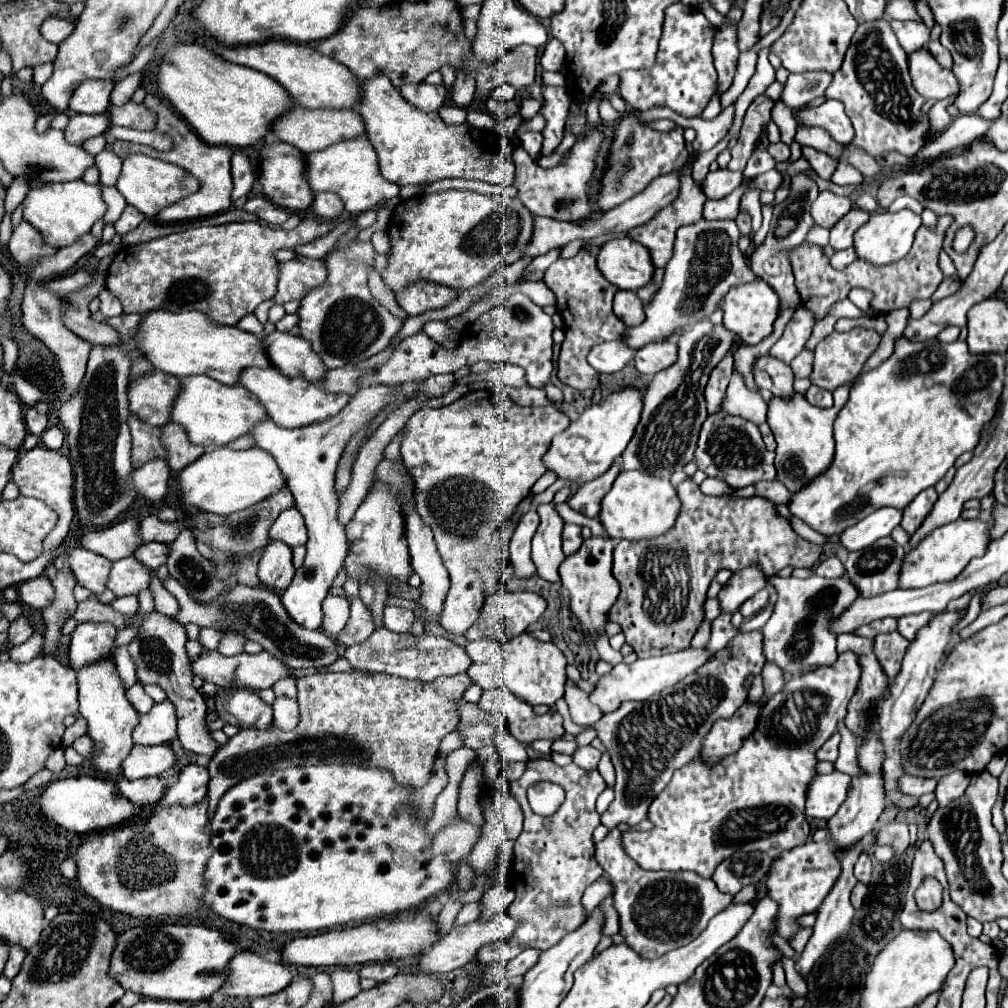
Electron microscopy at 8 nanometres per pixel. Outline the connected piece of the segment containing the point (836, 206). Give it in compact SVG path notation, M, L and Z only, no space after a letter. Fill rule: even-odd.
M819 192L817 200L811 204L811 216L819 226L833 228L835 222L839 222L851 208L851 198L837 196L833 192Z

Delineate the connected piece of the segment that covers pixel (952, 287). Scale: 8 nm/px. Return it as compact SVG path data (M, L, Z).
M945 278L945 280L939 284L939 288L933 292L933 298L931 298L931 300L933 300L933 302L939 302L939 300L951 296L957 288L959 288L959 282L955 282L955 280L951 280L951 278Z

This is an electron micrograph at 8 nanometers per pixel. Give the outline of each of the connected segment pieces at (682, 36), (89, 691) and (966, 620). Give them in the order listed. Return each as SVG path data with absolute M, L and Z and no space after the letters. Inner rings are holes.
M683 2L669 6L665 12L657 62L645 70L621 72L619 96L623 96L623 100L639 112L655 106L667 106L683 116L699 116L711 100L717 82L717 72L711 56L713 32L715 30L709 20L695 6L687 6Z
M107 656L95 664L83 666L83 670L77 672L77 680L79 680L79 704L81 704L79 714L87 720L89 726L87 734L95 740L93 764L97 770L105 774L117 774L129 750L133 748L131 732L139 722L139 714L125 696L125 686L117 674L115 658Z
M975 594L975 596L971 598L969 608L967 608L967 614L963 616L963 620L959 622L959 626L955 628L955 632L957 632L957 630L961 630L961 628L965 628L967 624L971 624L971 622L979 616L979 612L981 612L981 598L983 598L983 594Z

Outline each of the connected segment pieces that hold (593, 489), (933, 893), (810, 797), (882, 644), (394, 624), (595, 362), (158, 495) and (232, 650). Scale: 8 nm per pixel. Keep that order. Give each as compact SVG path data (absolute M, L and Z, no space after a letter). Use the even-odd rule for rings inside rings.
M619 460L595 482L587 482L583 484L571 498L569 498L569 506L573 510L585 510L587 504L601 504L601 498L609 492L609 486L615 482L617 474L621 472L621 464Z
M925 878L921 886L915 890L915 902L921 910L933 912L943 902L943 888L935 878Z
M839 770L813 778L805 800L805 814L811 818L829 820L843 804L847 790L849 790L849 774L843 774Z
M897 630L889 634L879 634L875 638L875 654L889 678L895 678L897 670L901 670L901 662L907 646L909 646L909 640L903 638Z
M385 606L385 618L383 624L391 632L409 632L411 624L415 622L415 616L411 610L399 608L399 606Z
M605 342L599 346L593 346L587 360L597 372L613 374L623 370L635 356L637 350L627 346L625 342Z
M159 458L149 460L131 476L133 490L151 502L163 502L167 494L167 464Z
M223 634L223 640L221 640L217 650L223 656L235 656L235 654L243 652L243 644L245 644L243 636L239 636L239 634Z

